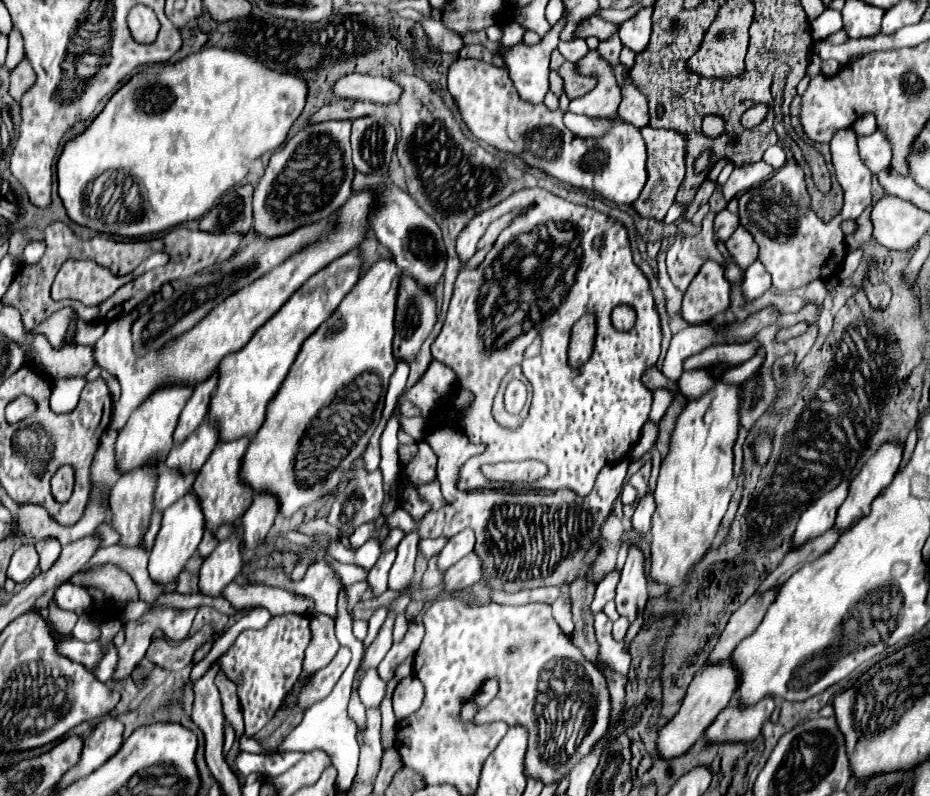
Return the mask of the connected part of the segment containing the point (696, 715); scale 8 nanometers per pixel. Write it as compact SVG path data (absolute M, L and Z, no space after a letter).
M730 663L704 667L692 679L692 685L688 687L688 693L684 695L684 701L682 701L678 713L664 727L658 729L658 739L656 739L658 747L656 747L656 751L660 753L660 757L684 755L698 739L702 739L708 725L712 725L712 721L718 717L718 713L730 703L730 699L736 691L736 685L738 685L738 673L734 671L734 667Z

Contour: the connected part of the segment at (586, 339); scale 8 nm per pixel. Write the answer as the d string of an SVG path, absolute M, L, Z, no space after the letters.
M584 315L574 323L568 345L568 363L572 365L572 369L580 369L590 359L594 333L594 315Z

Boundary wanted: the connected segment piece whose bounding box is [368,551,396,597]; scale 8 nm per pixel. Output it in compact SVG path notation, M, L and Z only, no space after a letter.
M394 551L382 553L380 559L378 559L378 563L368 573L368 583L374 589L374 597L378 597L380 593L384 593L388 589L388 571L390 571L390 567L394 563L394 557L396 557Z

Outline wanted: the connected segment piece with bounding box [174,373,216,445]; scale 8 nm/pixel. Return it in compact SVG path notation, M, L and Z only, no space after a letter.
M216 373L208 381L194 387L192 397L188 399L184 411L180 413L180 419L174 431L174 445L184 443L186 437L194 433L194 429L198 429L198 425L204 421L208 413L208 397L212 395L214 389L216 389Z

